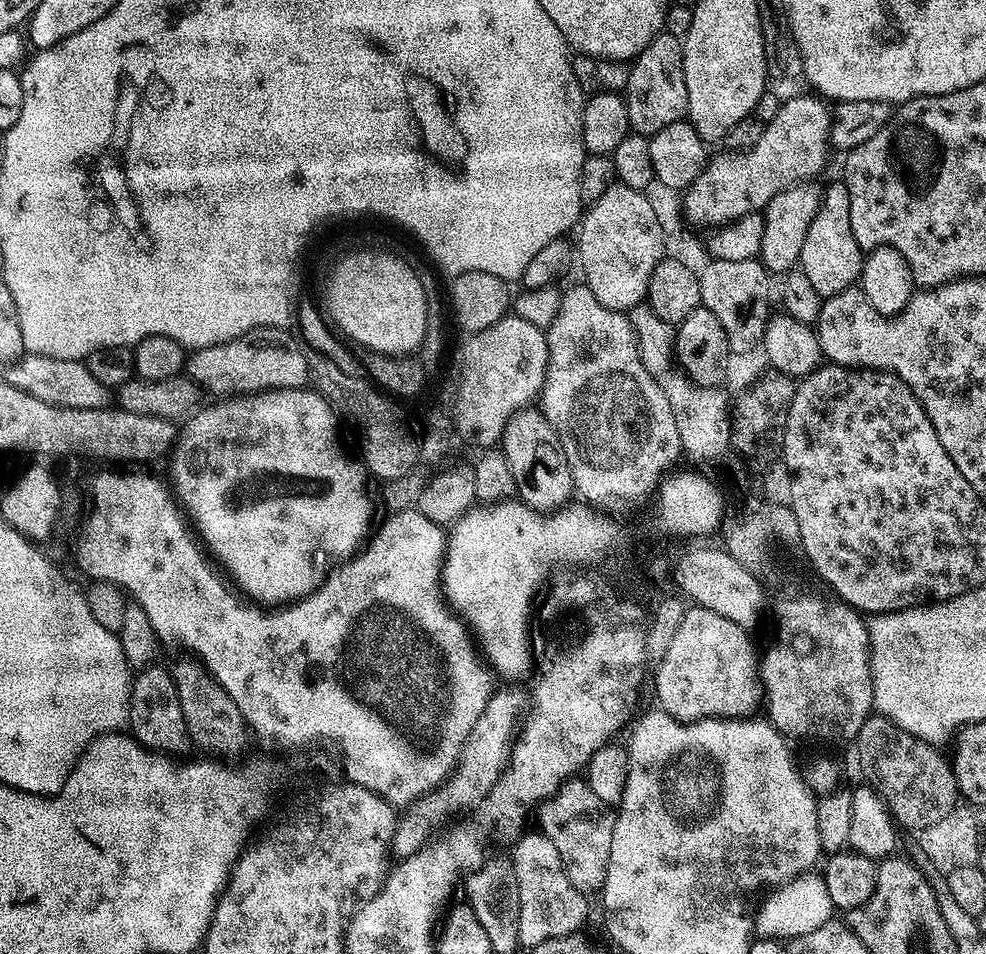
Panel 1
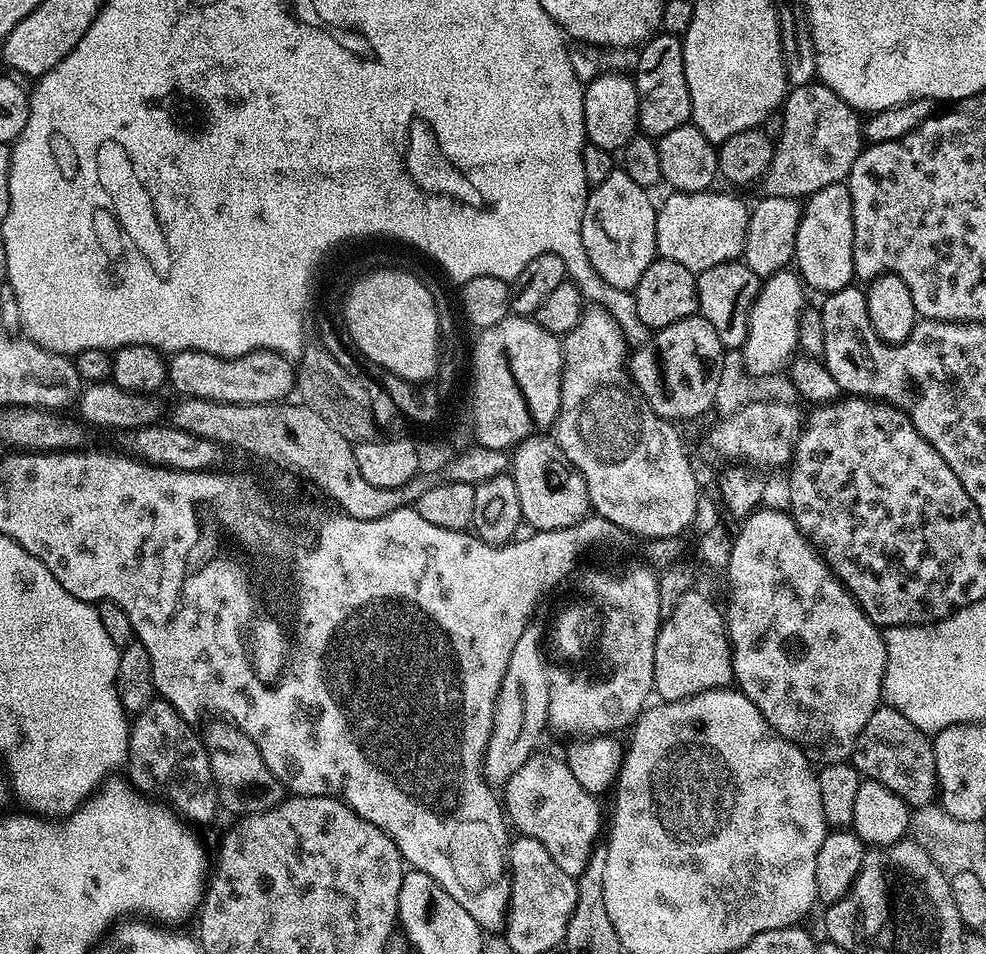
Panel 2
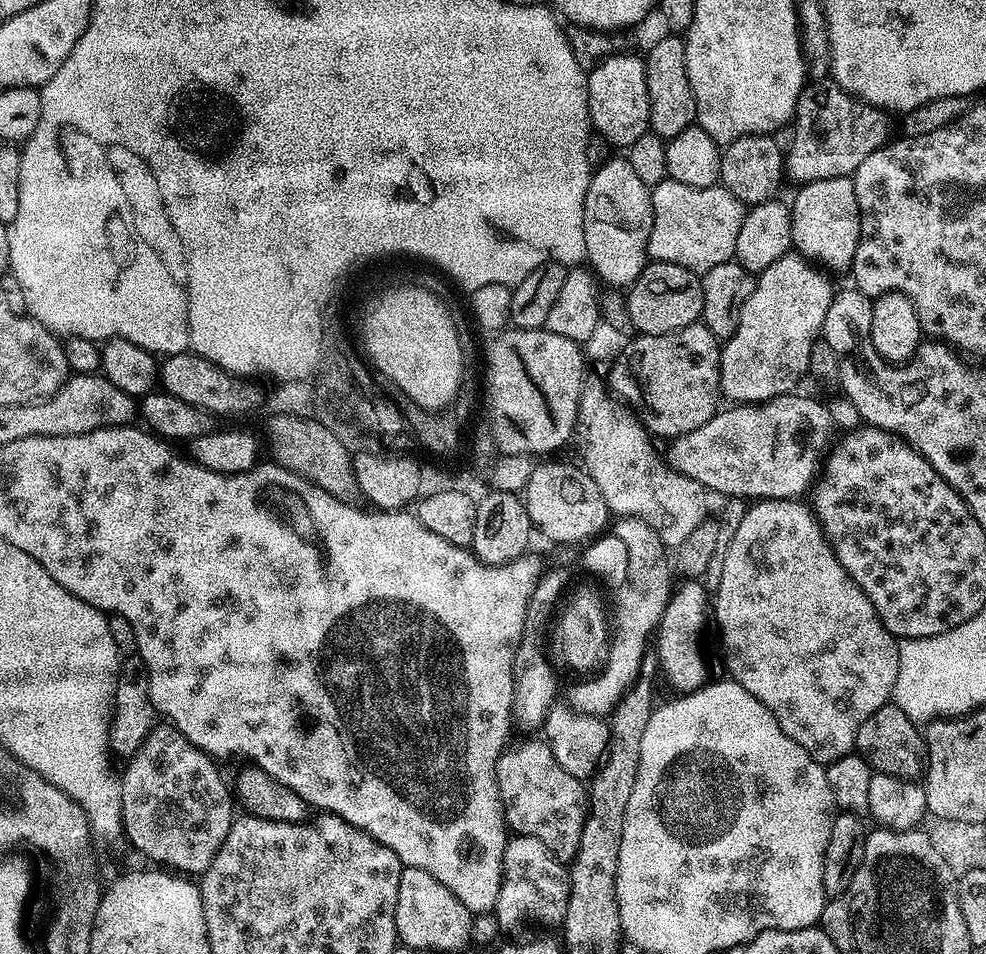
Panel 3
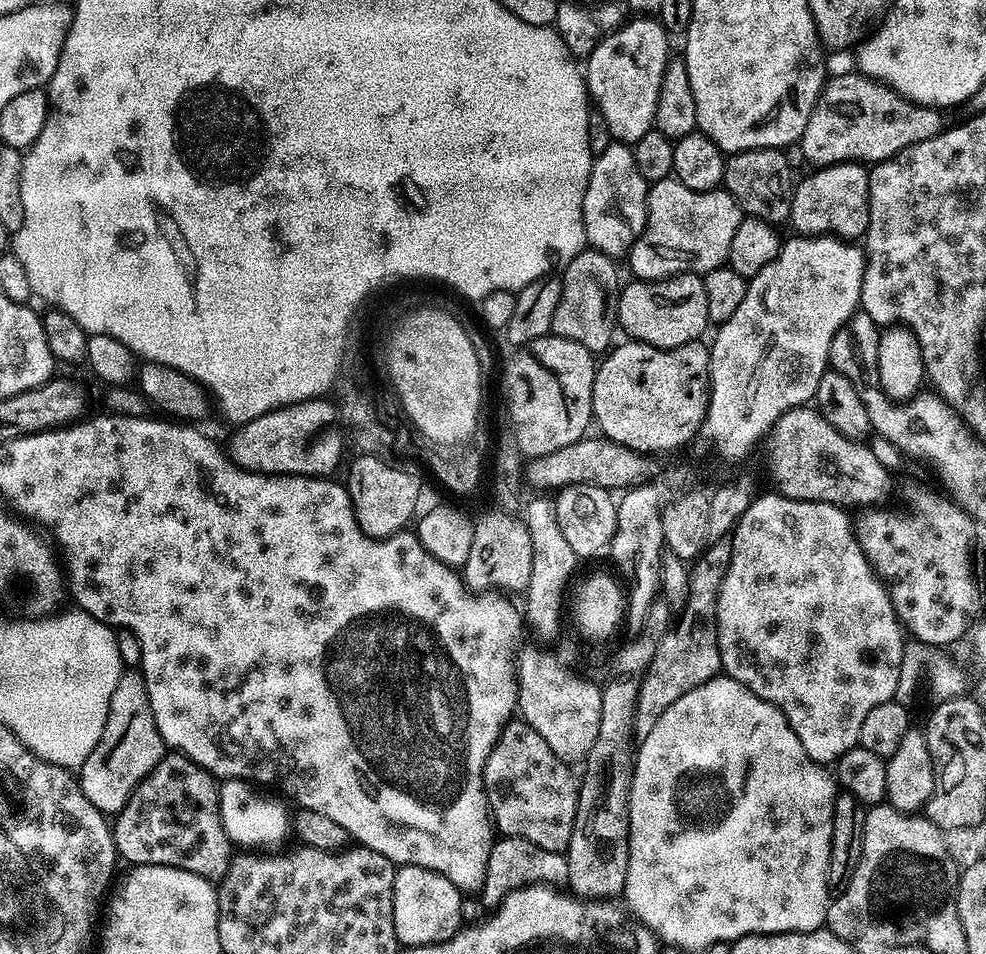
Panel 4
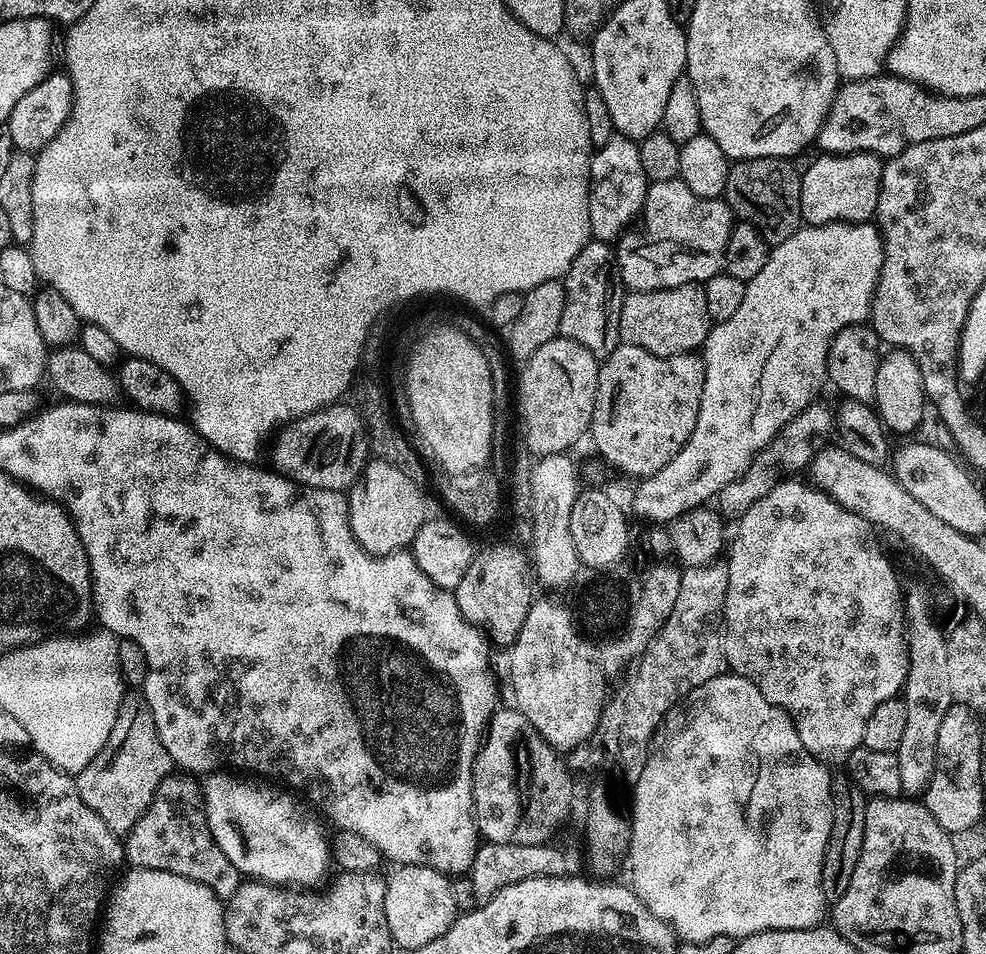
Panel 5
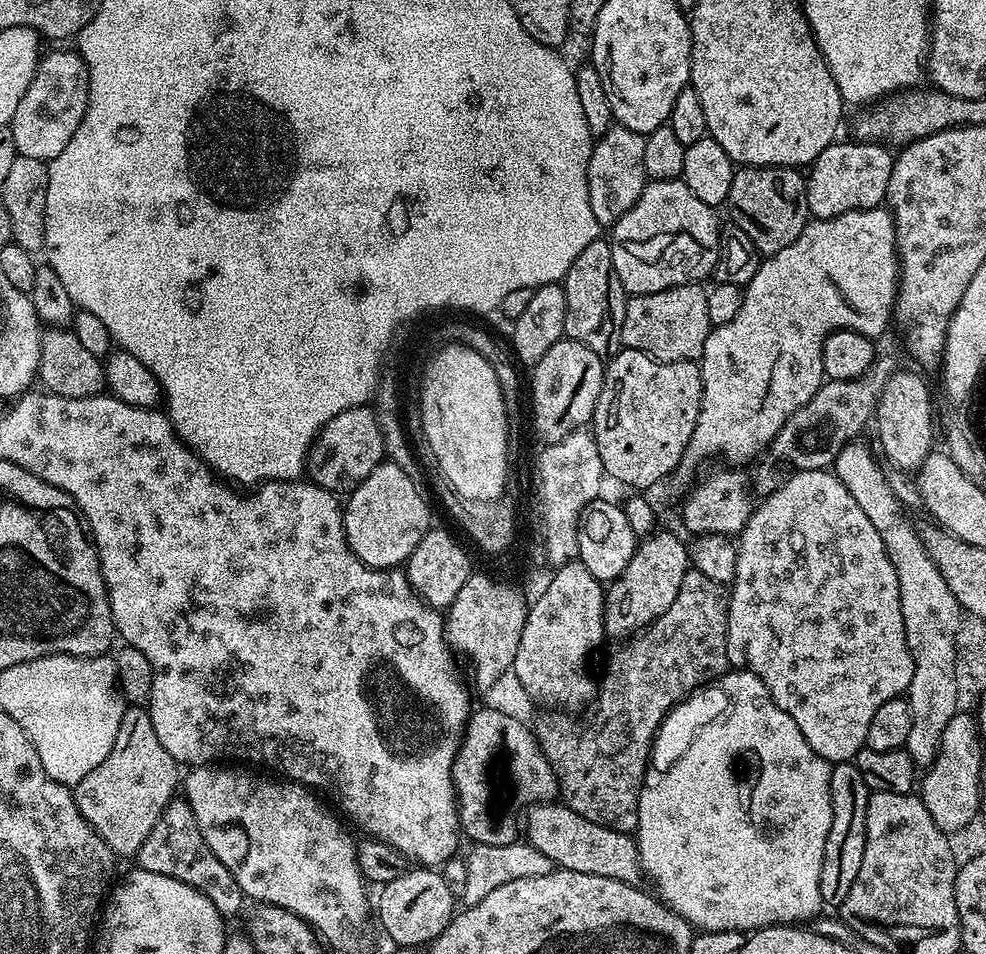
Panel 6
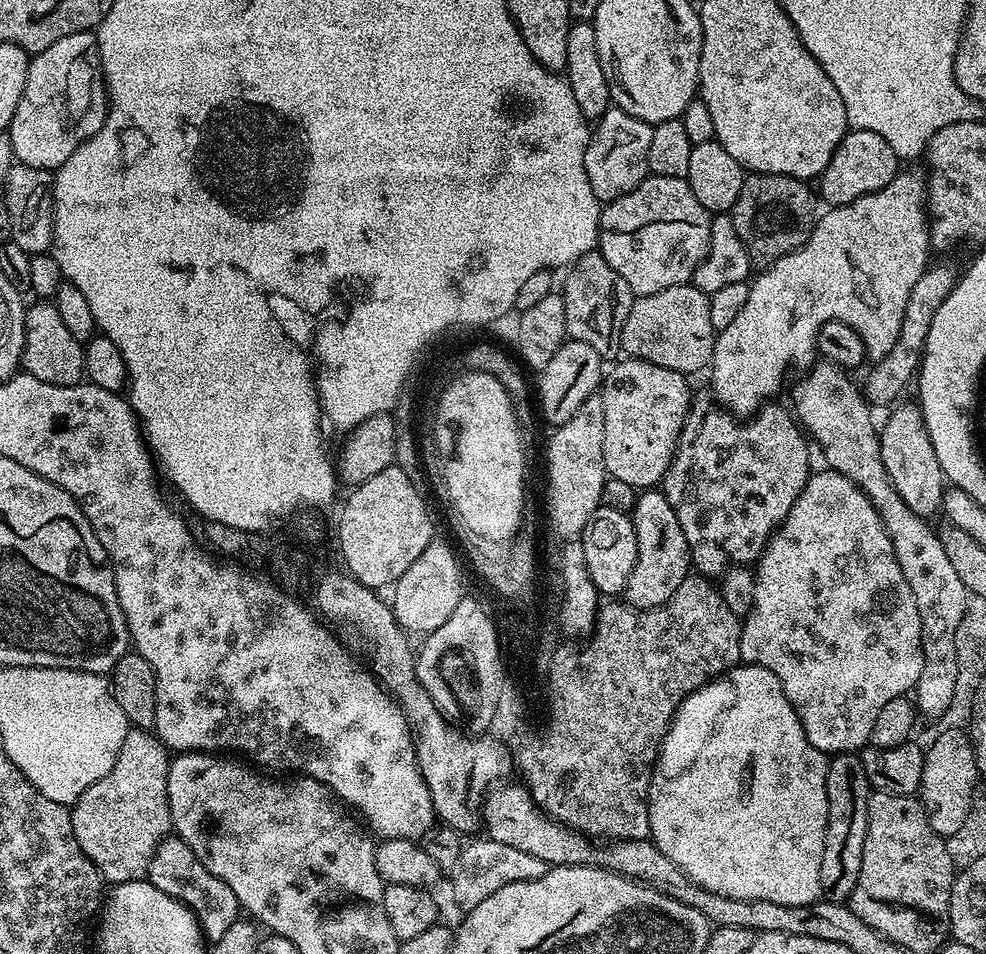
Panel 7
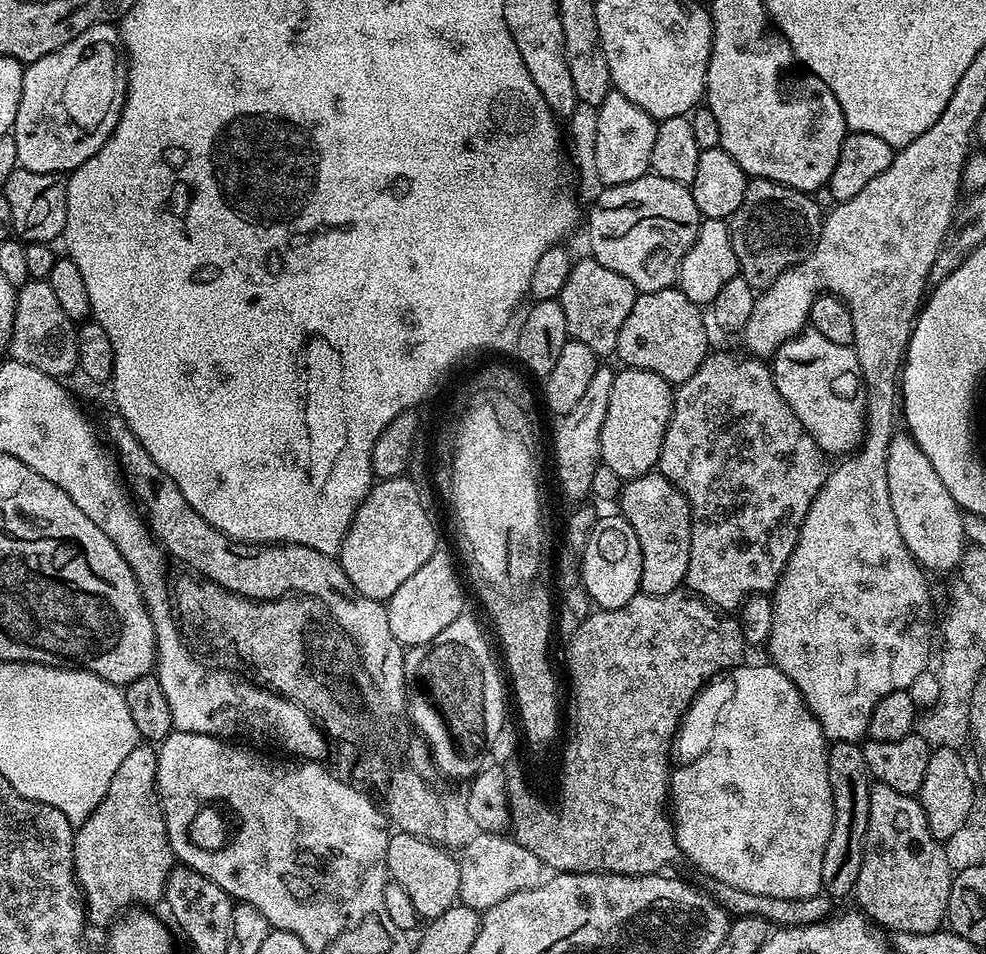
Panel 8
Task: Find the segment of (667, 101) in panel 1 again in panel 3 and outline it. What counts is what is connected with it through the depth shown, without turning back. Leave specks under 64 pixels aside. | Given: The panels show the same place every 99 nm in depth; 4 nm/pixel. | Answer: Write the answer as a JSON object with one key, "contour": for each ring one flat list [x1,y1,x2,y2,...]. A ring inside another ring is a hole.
{"contour":[[664,34,664,37,649,50,644,60,646,86,650,98,648,126,665,142,682,134,682,130,696,124,696,99,690,90,690,78,686,74,685,37,680,34]]}

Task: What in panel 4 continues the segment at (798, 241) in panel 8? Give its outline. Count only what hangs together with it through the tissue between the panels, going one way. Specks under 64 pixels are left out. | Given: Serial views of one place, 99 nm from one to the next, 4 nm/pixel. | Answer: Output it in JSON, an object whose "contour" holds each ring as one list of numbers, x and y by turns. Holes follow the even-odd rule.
{"contour":[[759,148,734,152,725,159,723,187,738,201,741,212,767,220,773,226,780,226,791,217,794,179,788,154,779,148]]}

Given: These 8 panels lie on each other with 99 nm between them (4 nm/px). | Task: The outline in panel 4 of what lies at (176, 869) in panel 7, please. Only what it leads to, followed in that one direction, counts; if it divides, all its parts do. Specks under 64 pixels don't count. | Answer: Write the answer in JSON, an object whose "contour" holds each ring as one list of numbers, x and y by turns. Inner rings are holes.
{"contour":[[175,750,162,757,150,775,133,790,132,797,126,802,124,809,115,813,111,829,119,859,129,860,129,865,132,866,137,864,170,866,218,882,226,874,228,864,234,855,234,845,222,826,220,784,217,777,202,766,198,766,188,756]]}

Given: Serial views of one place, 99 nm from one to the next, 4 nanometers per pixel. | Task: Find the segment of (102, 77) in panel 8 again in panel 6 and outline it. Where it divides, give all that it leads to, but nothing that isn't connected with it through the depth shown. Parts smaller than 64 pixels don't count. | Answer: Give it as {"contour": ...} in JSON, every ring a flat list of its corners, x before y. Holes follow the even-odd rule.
{"contour":[[79,51,52,52,43,57,36,68,18,110,14,110,11,130,17,153,26,158,50,161,66,150,66,142,74,138,74,130,82,122,88,105,88,67]]}

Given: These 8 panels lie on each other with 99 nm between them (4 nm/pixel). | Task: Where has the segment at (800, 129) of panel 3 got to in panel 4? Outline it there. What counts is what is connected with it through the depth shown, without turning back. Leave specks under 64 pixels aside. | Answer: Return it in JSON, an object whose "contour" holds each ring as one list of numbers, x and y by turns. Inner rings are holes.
{"contour":[[859,71,844,72,841,76,829,75,820,91,818,102,810,114,810,122,806,122,806,130,800,135,798,148,804,151,806,159,812,166,830,164,851,164,859,162,865,166,888,160,897,156,906,146,914,146,926,142,926,138,934,138,945,127,941,113,935,108,927,108,924,104,915,104,902,98,893,88,877,83]]}

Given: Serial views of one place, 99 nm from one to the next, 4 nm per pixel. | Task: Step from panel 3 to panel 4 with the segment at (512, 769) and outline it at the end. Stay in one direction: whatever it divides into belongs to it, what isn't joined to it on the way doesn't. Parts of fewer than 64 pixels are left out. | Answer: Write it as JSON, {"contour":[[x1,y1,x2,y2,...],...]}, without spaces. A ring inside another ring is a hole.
{"contour":[[523,719,509,720,500,731,498,742,492,747,484,767,484,792,488,795,488,809,492,811,495,831,501,837,517,836,526,842,534,842,534,846,542,846,542,850,567,853,580,793,577,773,572,772,575,771,562,758,558,758,550,746,546,746,546,738,542,738,538,730,525,724]]}

